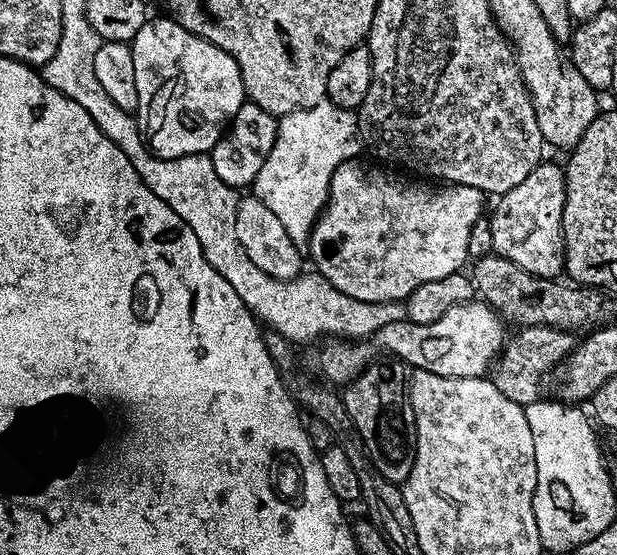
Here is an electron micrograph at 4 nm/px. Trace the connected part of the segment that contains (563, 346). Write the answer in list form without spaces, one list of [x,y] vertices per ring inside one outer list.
[[[525,325],[513,333],[516,334],[507,338],[494,362],[490,380],[502,395],[506,395],[506,399],[514,399],[514,403],[526,406],[545,396],[544,385],[546,389],[553,372],[567,361],[578,341],[567,329],[551,329],[545,325]]]

